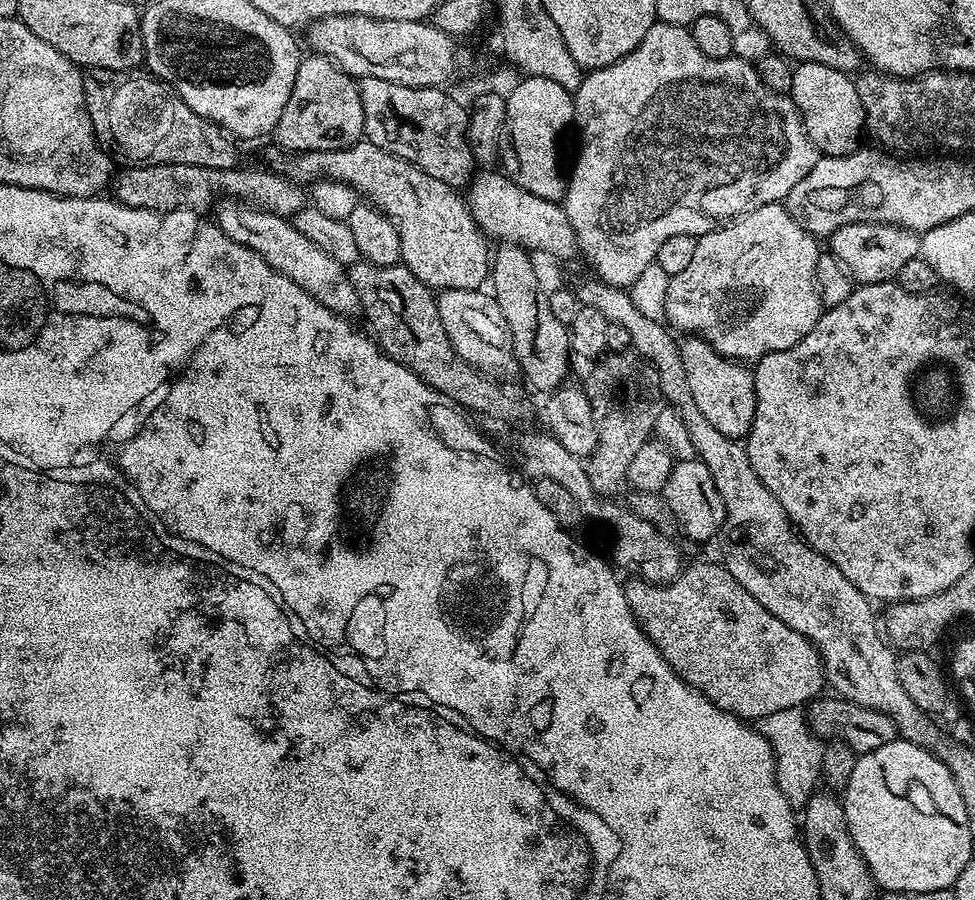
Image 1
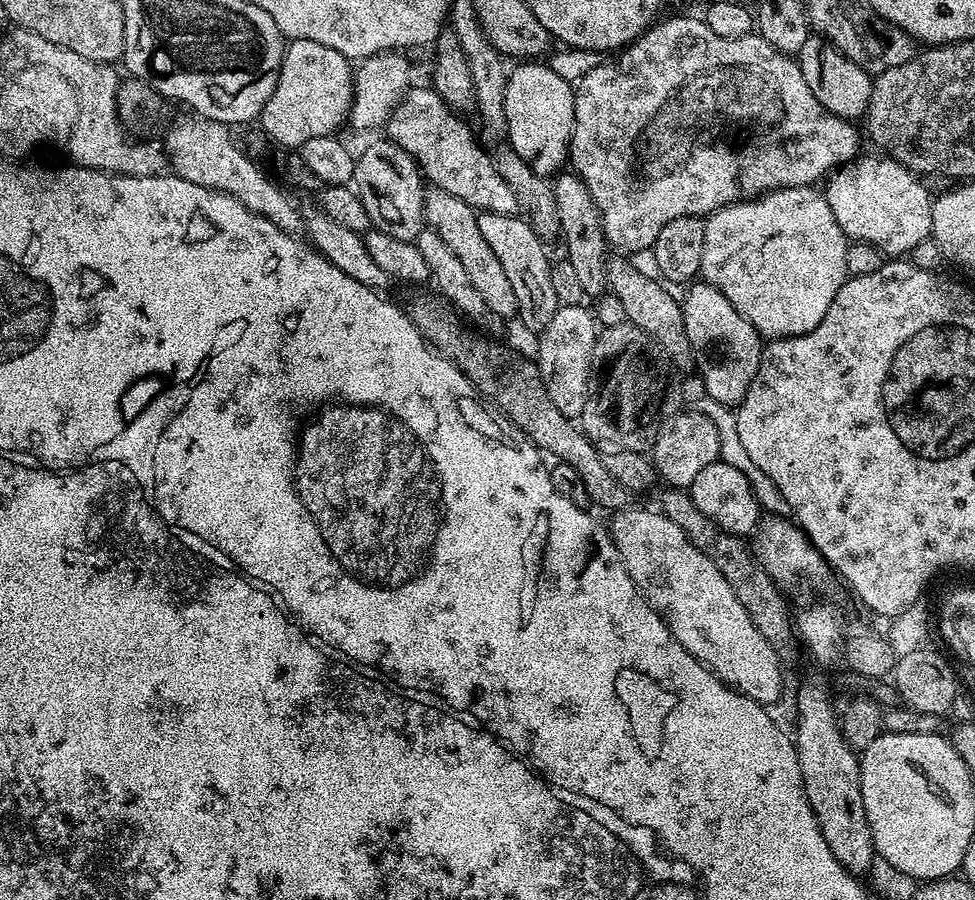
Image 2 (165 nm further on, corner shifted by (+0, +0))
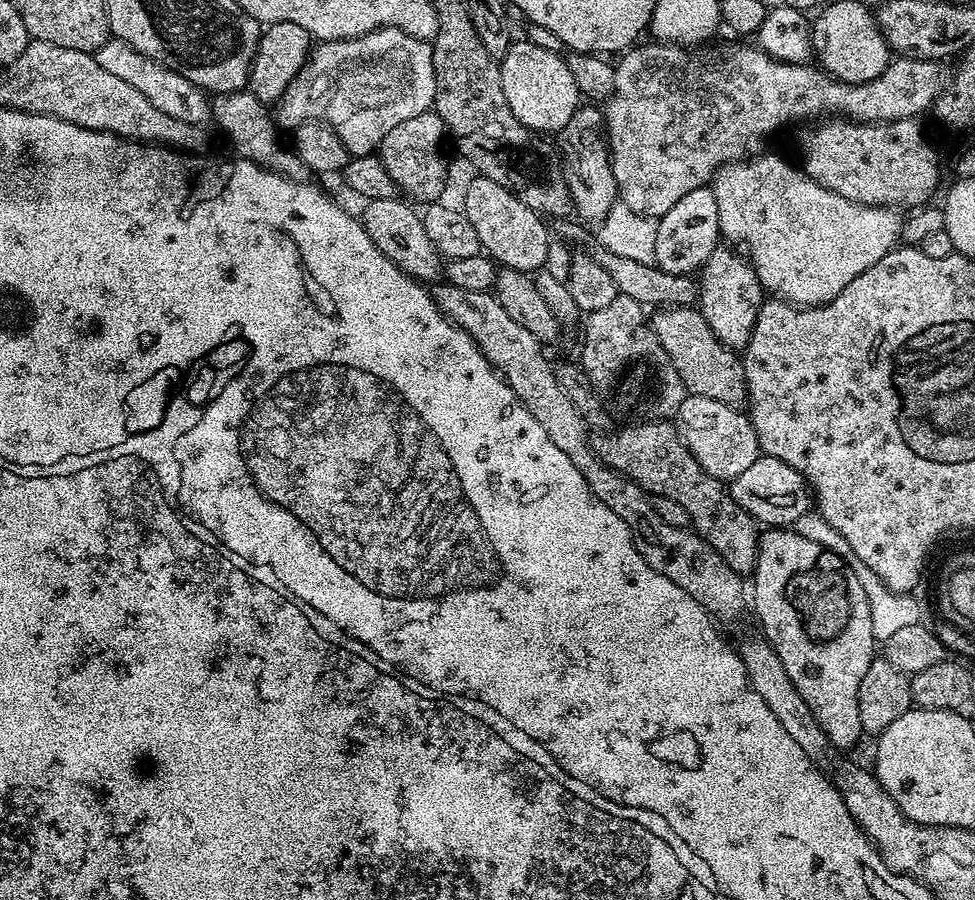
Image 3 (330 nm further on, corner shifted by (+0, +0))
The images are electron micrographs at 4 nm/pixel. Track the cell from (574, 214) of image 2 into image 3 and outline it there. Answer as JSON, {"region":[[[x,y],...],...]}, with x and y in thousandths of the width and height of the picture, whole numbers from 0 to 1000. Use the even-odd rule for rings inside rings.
{"region":[[[602,118],[591,120],[589,128],[585,130],[585,136],[581,136],[581,140],[576,140],[576,144],[572,148],[572,156],[574,156],[572,178],[578,188],[581,207],[585,211],[590,239],[600,250],[611,251],[622,242],[622,238],[626,238],[626,233],[634,224],[634,214],[630,189],[628,188],[628,176],[624,172],[624,149],[619,140],[619,126],[614,119],[603,119],[607,120],[602,120]]]}

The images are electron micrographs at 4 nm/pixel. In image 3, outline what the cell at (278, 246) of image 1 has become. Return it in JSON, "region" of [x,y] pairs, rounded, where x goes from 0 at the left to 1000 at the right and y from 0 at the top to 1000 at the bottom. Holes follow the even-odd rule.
{"region":[[[112,42],[96,61],[101,73],[105,73],[105,78],[110,78],[120,87],[125,87],[125,91],[137,96],[137,100],[143,100],[159,120],[166,122],[166,127],[174,127],[174,131],[183,131],[183,136],[192,138],[212,139],[214,137],[214,108],[208,98],[187,87],[187,82],[158,69],[158,64],[150,64],[150,60],[137,56],[137,51],[118,42]]]}

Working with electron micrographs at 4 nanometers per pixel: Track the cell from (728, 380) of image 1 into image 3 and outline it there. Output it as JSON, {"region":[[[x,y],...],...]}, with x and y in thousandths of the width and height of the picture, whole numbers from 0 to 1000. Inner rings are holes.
{"region":[[[736,273],[732,282],[716,303],[716,341],[724,362],[732,367],[732,376],[746,387],[761,389],[769,380],[773,358],[777,358],[777,344],[786,332],[777,304],[771,298],[766,284],[754,274]]]}

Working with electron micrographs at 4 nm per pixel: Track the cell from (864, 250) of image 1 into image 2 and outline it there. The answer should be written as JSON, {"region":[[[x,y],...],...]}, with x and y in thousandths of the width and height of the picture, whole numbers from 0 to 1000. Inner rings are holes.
{"region":[[[910,171],[886,173],[858,186],[848,197],[843,212],[851,233],[855,233],[855,247],[865,256],[871,268],[883,267],[894,271],[907,280],[908,286],[923,287],[934,281],[942,269],[953,266],[956,261],[956,223],[957,214],[952,214],[952,209],[947,204],[941,192],[934,191]]]}

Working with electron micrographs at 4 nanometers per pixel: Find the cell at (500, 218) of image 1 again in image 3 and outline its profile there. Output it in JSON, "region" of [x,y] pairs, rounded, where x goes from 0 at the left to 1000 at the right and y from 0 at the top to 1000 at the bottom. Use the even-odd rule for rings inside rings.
{"region":[[[717,341],[678,342],[668,348],[667,361],[692,411],[695,411],[705,439],[719,439],[752,451],[766,446],[767,422],[763,419],[760,397],[732,376],[732,367],[724,362],[724,353],[720,353]]]}

